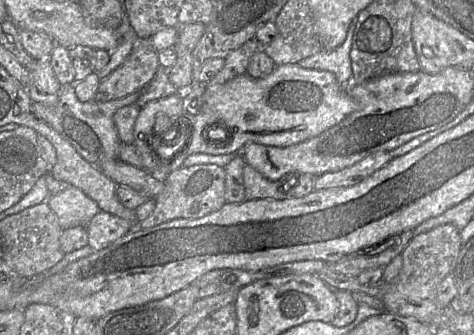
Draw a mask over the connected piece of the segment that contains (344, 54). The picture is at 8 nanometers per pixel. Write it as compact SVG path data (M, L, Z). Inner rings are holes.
M355 17L347 29L345 40L341 45L333 50L321 50L310 57L302 59L297 63L298 66L307 69L330 71L335 75L337 82L342 85L351 82L350 51L356 22L357 19Z

